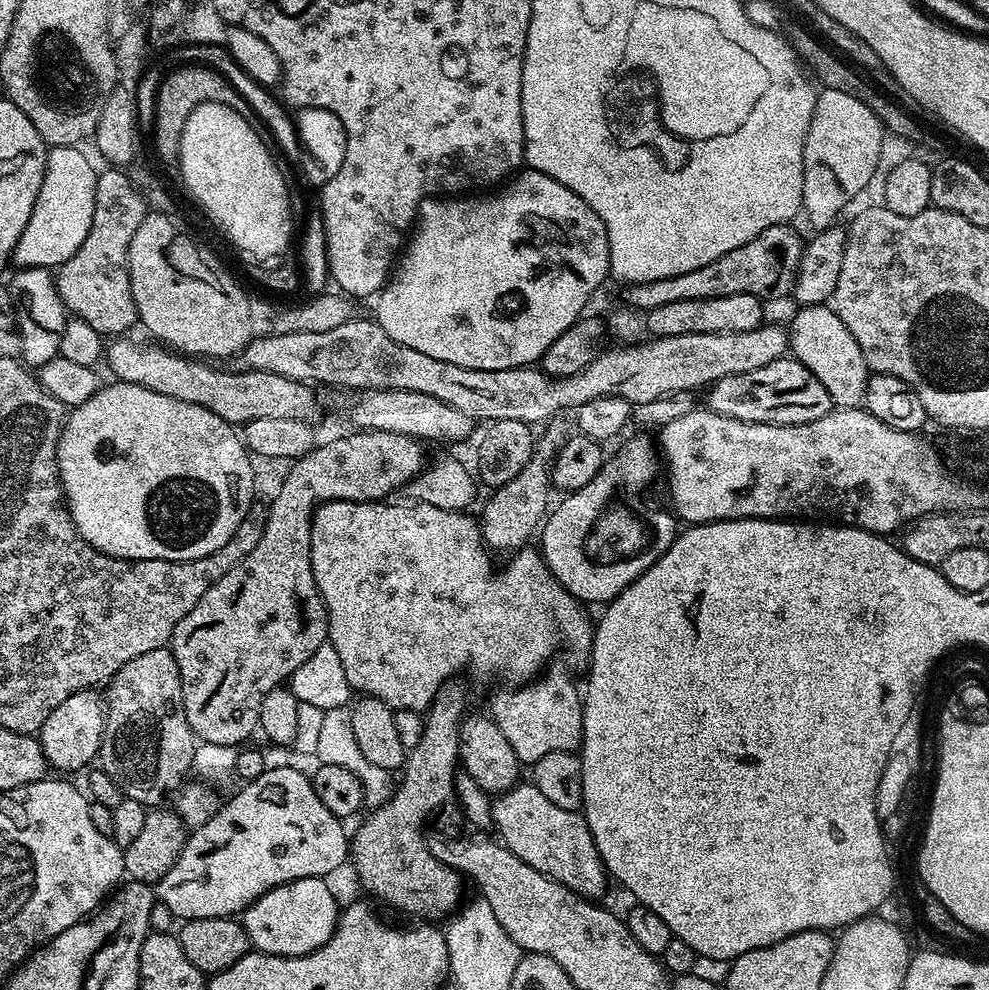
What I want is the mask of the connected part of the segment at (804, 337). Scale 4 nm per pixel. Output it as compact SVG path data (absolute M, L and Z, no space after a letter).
M805 304L795 309L796 317L792 320L792 328L787 329L791 355L822 386L826 386L826 394L830 394L836 408L858 408L864 403L866 382L870 369L866 358L862 358L862 350L858 342L854 342L854 334L846 330L842 318L828 304Z

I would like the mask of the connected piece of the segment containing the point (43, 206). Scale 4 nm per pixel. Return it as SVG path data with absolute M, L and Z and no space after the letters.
M52 146L49 147L48 157L46 158L46 170L42 178L42 190L38 190L38 198L34 202L34 210L30 210L30 222L26 222L26 230L22 230L22 238L18 238L18 242L12 251L11 263L17 269L22 268L47 268L49 270L59 269L78 250L78 246L82 246L82 242L86 242L86 234L90 234L90 222L94 222L94 190L96 189L97 169L92 169L92 164L86 157L80 153L81 149L76 146Z

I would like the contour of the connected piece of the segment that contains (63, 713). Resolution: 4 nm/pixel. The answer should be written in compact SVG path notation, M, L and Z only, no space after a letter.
M84 688L80 692L70 694L70 698L62 702L62 706L50 710L50 718L46 718L46 722L39 730L40 749L43 750L49 765L60 771L57 773L68 774L64 772L76 772L84 767L87 769L100 755L100 743L104 737L106 704L101 693L99 696L96 692L99 691Z

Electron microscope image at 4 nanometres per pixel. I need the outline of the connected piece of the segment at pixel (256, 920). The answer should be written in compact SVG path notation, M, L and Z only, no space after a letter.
M311 876L271 888L259 896L242 913L249 945L255 951L271 956L301 956L318 950L318 946L335 934L341 914L341 909L336 908L336 896L328 882L319 876Z

